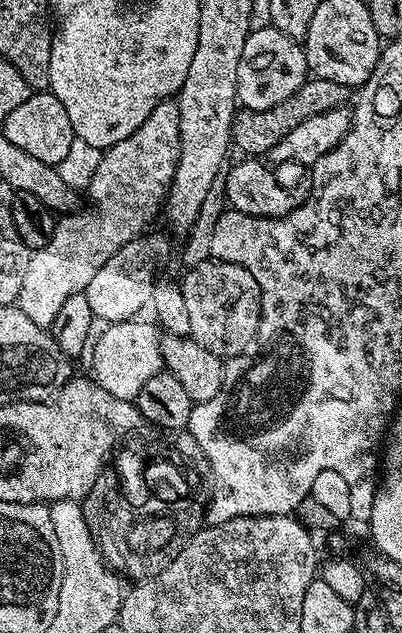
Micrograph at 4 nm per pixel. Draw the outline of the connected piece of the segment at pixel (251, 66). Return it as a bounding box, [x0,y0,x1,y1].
[237,24,309,111]

